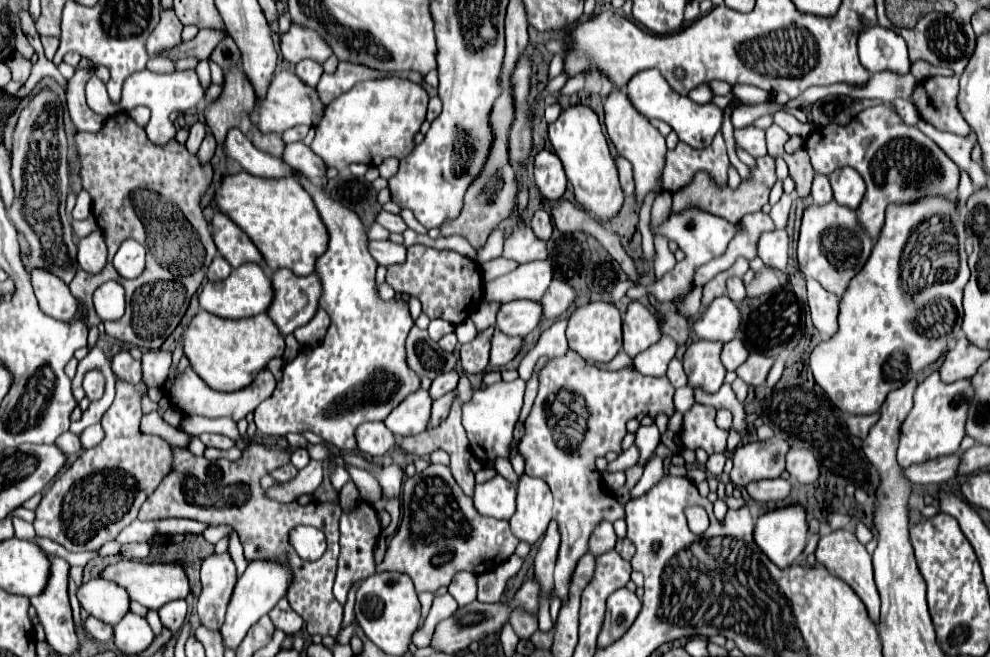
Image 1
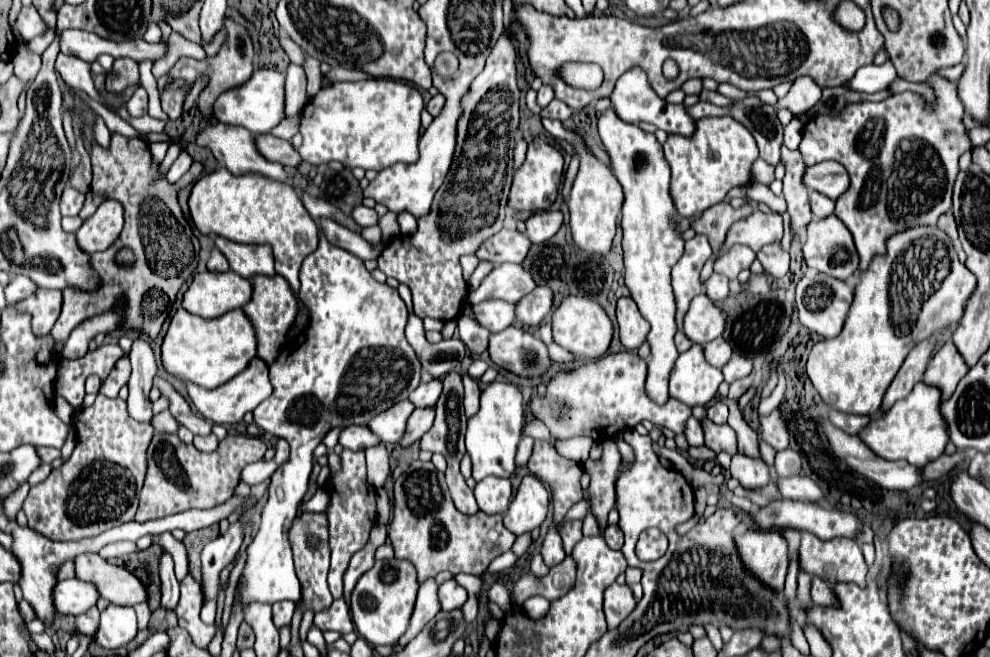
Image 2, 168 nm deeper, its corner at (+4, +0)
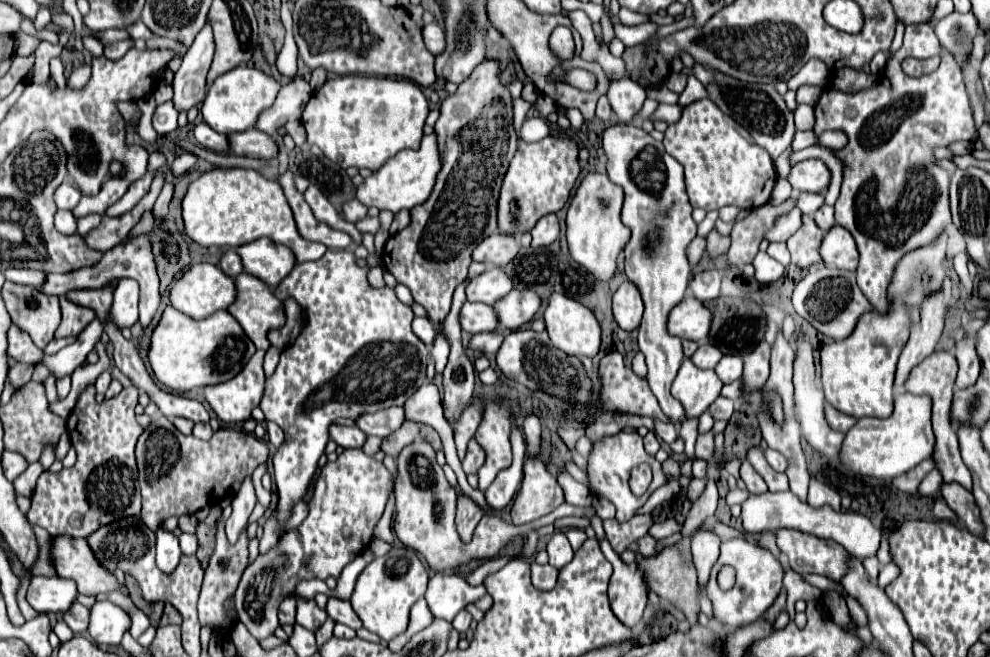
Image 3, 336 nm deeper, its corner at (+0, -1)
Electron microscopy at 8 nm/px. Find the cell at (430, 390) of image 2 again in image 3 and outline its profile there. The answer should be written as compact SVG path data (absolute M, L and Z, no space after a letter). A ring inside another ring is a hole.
M426 383L422 385L406 403L406 419L410 421L418 421L418 423L426 423L430 427L434 427L438 431L438 435L442 437L444 443L444 453L446 453L446 463L452 467L457 476L457 481L462 491L472 497L472 500L486 513L495 512L493 508L486 502L483 492L479 489L472 488L466 478L466 474L462 469L462 464L458 455L456 455L456 445L452 439L452 429L448 425L448 421L442 415L442 401L440 401L440 391L434 383Z

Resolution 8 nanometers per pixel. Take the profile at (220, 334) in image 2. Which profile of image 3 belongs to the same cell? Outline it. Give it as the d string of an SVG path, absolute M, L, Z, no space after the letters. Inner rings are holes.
M168 305L152 333L148 361L162 385L172 391L186 393L194 387L230 381L232 377L236 377L238 371L244 369L254 351L254 343L242 333L242 327L234 321L234 317L230 317L226 309L196 321Z

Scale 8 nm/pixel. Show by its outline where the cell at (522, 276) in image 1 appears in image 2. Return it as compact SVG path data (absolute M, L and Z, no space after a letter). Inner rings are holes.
M498 264L480 282L480 286L468 294L468 300L470 304L478 304L492 298L518 302L522 296L530 294L534 286L536 282L532 280L530 272L524 270L520 264Z

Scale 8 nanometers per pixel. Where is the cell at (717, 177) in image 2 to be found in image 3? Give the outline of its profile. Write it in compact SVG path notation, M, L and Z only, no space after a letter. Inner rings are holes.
M710 99L694 101L684 107L682 119L668 125L664 133L664 147L684 167L686 191L692 207L704 211L724 205L756 209L770 201L776 171L768 151L758 147L750 133L732 117L724 115Z

